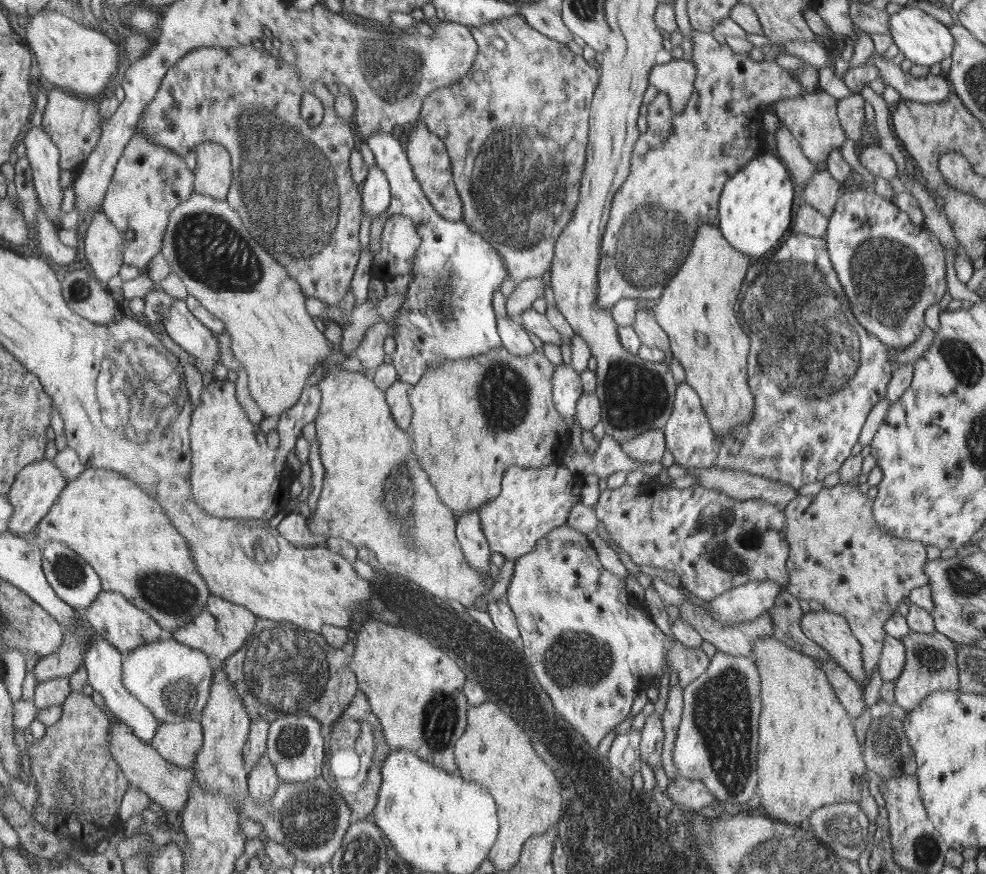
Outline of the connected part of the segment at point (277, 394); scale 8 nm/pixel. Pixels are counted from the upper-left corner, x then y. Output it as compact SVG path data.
M194 192L171 213L167 232L164 232L161 253L168 261L171 272L182 279L188 294L195 296L204 308L224 321L226 332L231 336L232 352L248 374L250 394L256 400L258 408L264 412L264 416L258 421L260 428L268 435L271 430L277 429L280 414L284 414L298 402L314 366L339 352L349 354L355 351L366 331L380 318L390 322L402 307L406 294L386 294L378 303L370 303L367 300L363 304L356 305L353 320L348 328L344 329L342 342L336 350L326 340L326 336L318 328L314 328L314 320L307 306L304 306L304 294L298 288L296 279L288 278L286 270L276 260L272 260L272 256L262 246L254 242L254 238L246 230L247 225L242 224L240 219L239 213L228 204L227 200Z

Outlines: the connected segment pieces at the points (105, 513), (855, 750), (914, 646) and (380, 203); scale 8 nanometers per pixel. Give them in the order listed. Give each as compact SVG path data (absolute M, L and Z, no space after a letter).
M94 467L82 472L76 481L67 484L35 532L40 544L52 539L60 540L80 553L98 574L103 591L118 592L144 609L157 620L165 635L192 622L212 596L204 576L200 575L192 559L186 537L173 526L163 506L122 473Z
M773 635L752 642L751 658L758 665L760 700L763 701L760 712L758 790L764 810L771 818L804 825L810 814L822 806L845 801L858 803L860 781L866 777L867 768L855 734L854 720L830 686L826 672L818 666L816 659L796 652Z
M910 630L901 639L905 646L905 665L902 674L895 681L896 703L909 711L922 703L924 697L934 691L959 690L959 668L957 665L957 644L944 634L924 634Z
M373 165L361 187L364 213L370 213L373 220L389 208L392 196L390 184L384 171L378 165Z

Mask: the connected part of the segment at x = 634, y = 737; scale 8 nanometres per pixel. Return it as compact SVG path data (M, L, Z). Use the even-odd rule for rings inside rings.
M630 730L627 734L614 735L610 750L606 754L610 764L630 778L640 771L640 741L641 732L638 730Z

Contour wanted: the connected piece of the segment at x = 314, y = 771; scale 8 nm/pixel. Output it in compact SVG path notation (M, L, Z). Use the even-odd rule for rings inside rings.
M294 713L271 721L266 754L272 764L275 764L280 781L305 783L312 781L312 778L318 778L322 774L324 756L326 756L324 738L320 736L320 724L316 722L316 718L304 713Z

